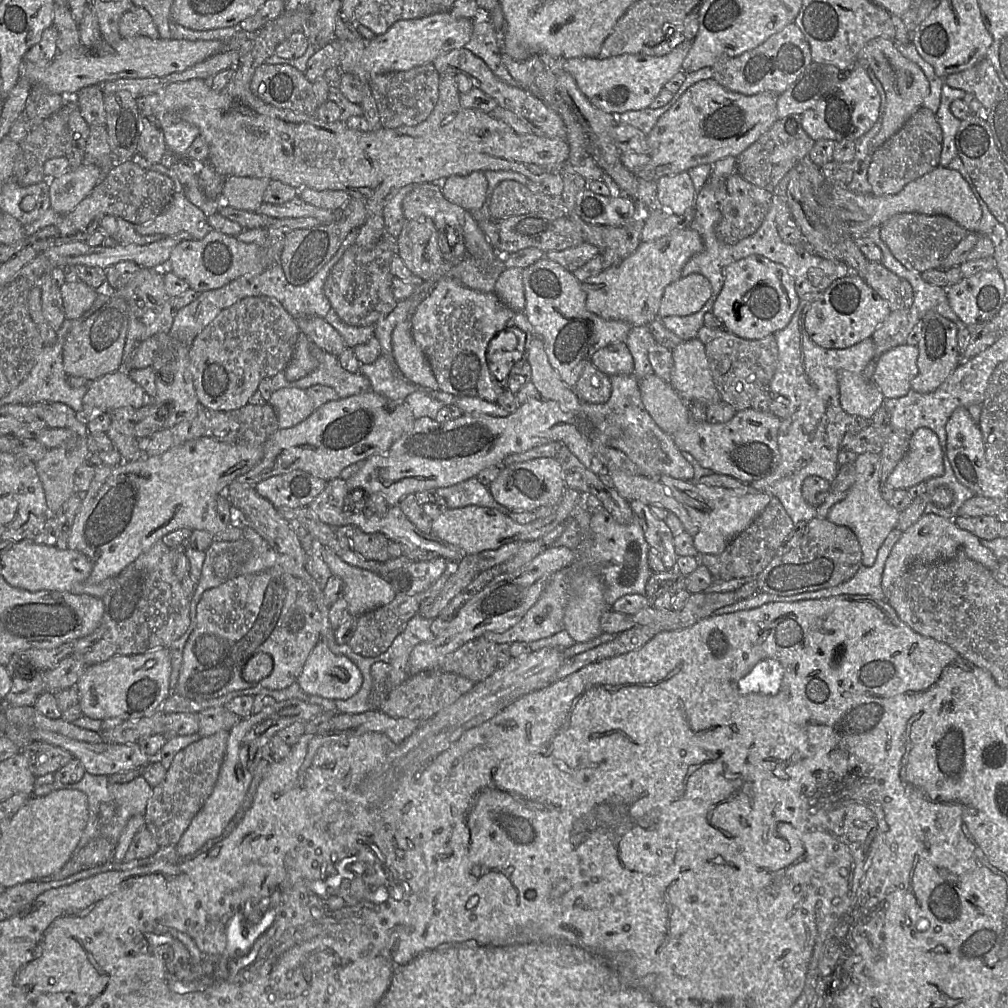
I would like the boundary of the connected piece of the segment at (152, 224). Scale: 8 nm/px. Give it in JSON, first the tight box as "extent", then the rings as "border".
{"extent":[135,192,211,240],"border":[[[174,192],[170,203],[157,217],[147,223],[135,225],[135,230],[141,235],[182,235],[200,240],[211,228],[204,212],[192,204],[183,192]]]}

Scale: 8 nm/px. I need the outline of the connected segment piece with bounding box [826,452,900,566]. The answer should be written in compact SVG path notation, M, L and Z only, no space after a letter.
M865 452L854 462L856 477L842 501L833 505L827 515L832 523L849 527L857 536L862 550L862 564L872 566L878 550L888 534L898 523L900 511L886 501L881 494L881 461L878 452Z

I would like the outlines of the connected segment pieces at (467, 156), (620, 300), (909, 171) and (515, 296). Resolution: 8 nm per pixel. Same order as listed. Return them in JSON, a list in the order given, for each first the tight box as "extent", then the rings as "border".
[{"extent":[137,21,570,249],"border":[[[270,21],[263,28],[261,28],[258,32],[254,34],[254,45],[251,48],[251,50],[246,55],[240,58],[240,61],[236,67],[229,68],[229,69],[234,69],[234,73],[231,80],[222,90],[219,91],[213,90],[209,86],[208,82],[199,78],[191,79],[184,82],[176,82],[166,86],[165,88],[157,91],[156,93],[137,98],[138,108],[140,111],[151,110],[154,114],[174,112],[179,114],[182,117],[182,119],[184,119],[188,123],[196,126],[199,130],[199,135],[203,137],[203,139],[205,140],[205,142],[209,147],[209,154],[207,161],[218,174],[224,177],[248,176],[255,178],[269,178],[271,180],[278,180],[298,190],[303,187],[308,187],[316,190],[343,190],[350,197],[361,200],[365,206],[366,219],[363,225],[360,228],[358,228],[358,236],[355,244],[366,249],[373,248],[377,244],[377,242],[386,234],[384,217],[383,217],[384,206],[388,202],[388,200],[393,196],[393,194],[395,194],[400,188],[408,184],[441,183],[443,180],[445,180],[446,178],[452,175],[467,175],[474,171],[485,172],[489,170],[513,171],[520,173],[521,175],[525,176],[532,182],[540,182],[550,174],[561,173],[563,167],[568,163],[570,148],[567,141],[541,137],[535,134],[526,134],[526,135],[518,134],[505,123],[492,118],[490,115],[482,111],[463,108],[460,104],[460,100],[459,100],[460,92],[458,90],[458,86],[455,81],[455,76],[453,74],[440,75],[439,97],[437,103],[433,111],[430,113],[430,115],[423,122],[415,126],[400,126],[398,128],[393,128],[393,129],[382,127],[381,129],[376,131],[368,130],[363,132],[349,128],[347,124],[342,122],[341,120],[326,123],[320,121],[316,116],[309,116],[289,109],[280,109],[273,105],[267,104],[252,93],[250,89],[251,78],[253,76],[255,69],[261,64],[263,64],[268,57],[274,54],[275,48],[285,39],[287,38],[285,38],[283,31],[279,29],[278,26],[274,26],[274,21]]]},{"extent":[581,227,703,326],"border":[[[688,227],[650,242],[641,242],[635,252],[620,265],[603,270],[581,283],[587,294],[587,310],[608,320],[626,321],[632,326],[647,326],[659,317],[659,306],[665,288],[682,277],[687,261],[703,249],[697,230]]]},{"extent":[867,106,943,196],"border":[[[921,106],[903,127],[872,155],[867,178],[875,196],[894,195],[908,183],[931,172],[940,164],[943,134],[935,113]]]},{"extent":[494,268,526,312],"border":[[[506,268],[498,277],[494,292],[509,308],[523,312],[526,306],[523,269]]]}]

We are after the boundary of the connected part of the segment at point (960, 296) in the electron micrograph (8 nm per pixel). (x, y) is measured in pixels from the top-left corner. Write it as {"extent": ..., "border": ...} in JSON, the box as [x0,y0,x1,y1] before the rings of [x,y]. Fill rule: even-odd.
{"extent":[946,268,1006,326],"border":[[[997,268],[963,278],[946,292],[952,311],[966,326],[992,320],[1006,302],[1006,288]]]}

